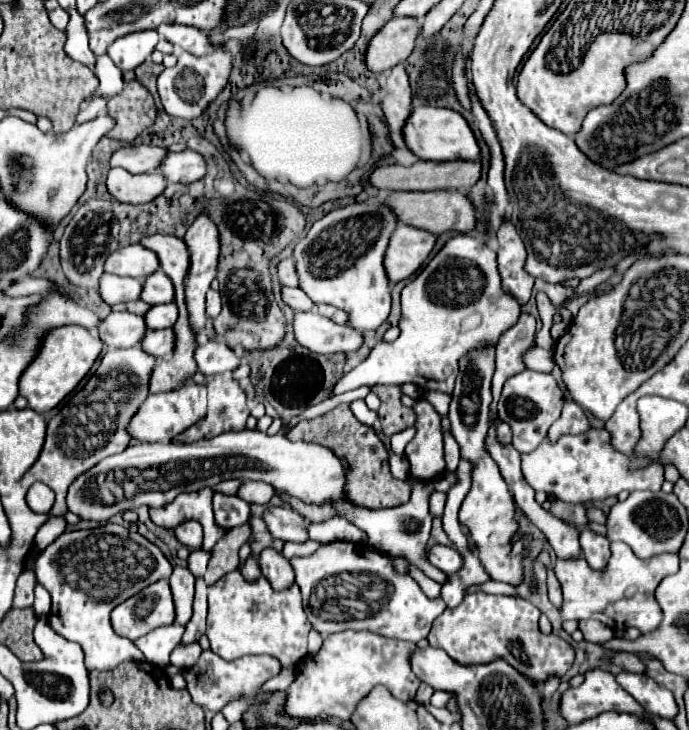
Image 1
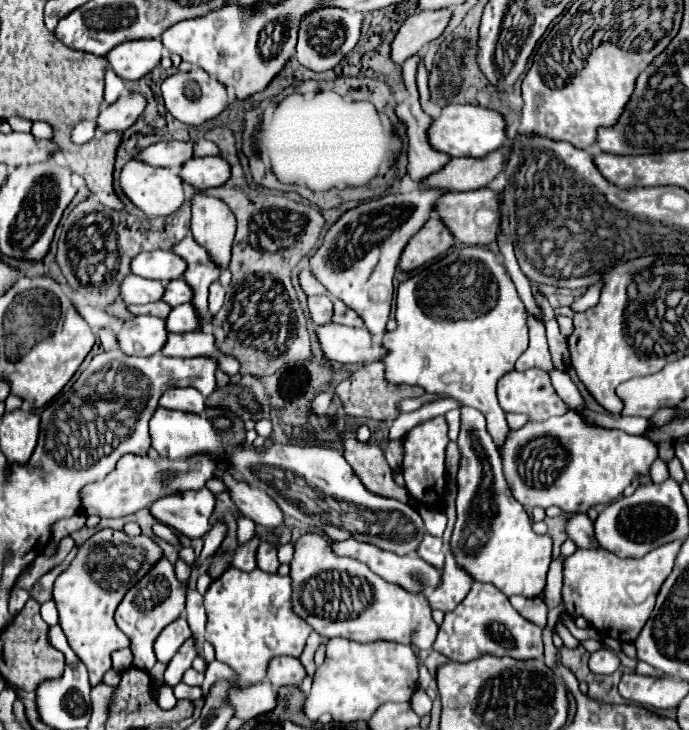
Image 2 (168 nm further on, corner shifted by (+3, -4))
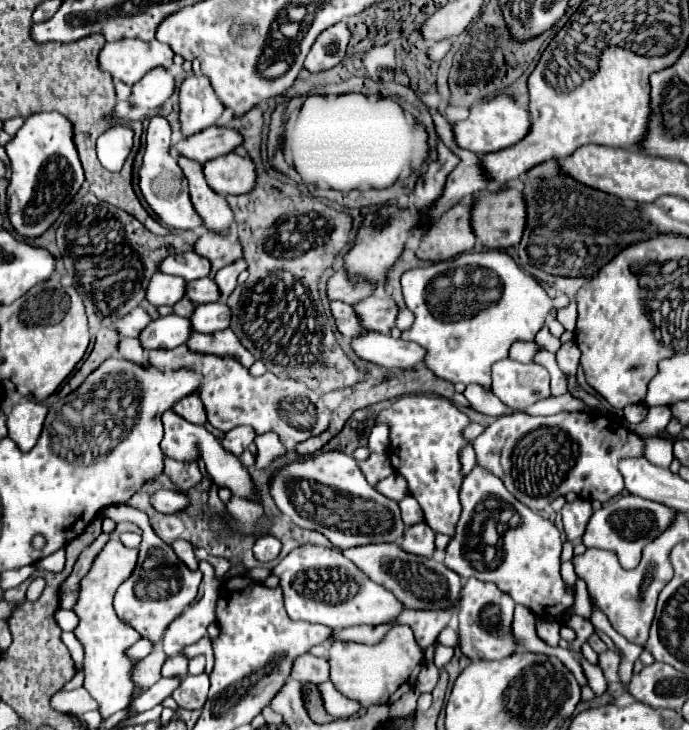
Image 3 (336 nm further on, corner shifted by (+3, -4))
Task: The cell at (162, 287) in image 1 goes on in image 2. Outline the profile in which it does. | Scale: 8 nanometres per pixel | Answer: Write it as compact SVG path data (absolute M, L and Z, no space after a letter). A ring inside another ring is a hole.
M178 278L178 280L172 280L172 282L166 286L166 298L162 298L162 300L168 302L170 306L178 306L178 304L190 302L192 298L194 298L192 288L186 284L184 278Z

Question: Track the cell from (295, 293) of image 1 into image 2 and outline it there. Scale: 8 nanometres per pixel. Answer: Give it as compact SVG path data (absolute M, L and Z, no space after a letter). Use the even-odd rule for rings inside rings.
M310 296L308 298L308 308L314 324L328 324L332 322L334 314L334 302L328 296Z

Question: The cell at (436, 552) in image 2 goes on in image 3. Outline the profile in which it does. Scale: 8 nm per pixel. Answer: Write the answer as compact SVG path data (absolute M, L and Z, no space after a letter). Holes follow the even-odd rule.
M420 522L420 524L406 528L406 534L400 542L400 548L410 554L416 554L416 556L428 556L428 558L434 556L434 552L436 552L434 530L426 522Z

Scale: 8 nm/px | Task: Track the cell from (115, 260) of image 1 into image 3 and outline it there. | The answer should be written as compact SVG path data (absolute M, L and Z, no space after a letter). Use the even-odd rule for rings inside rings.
M180 252L180 254L172 254L172 256L164 258L162 264L158 266L158 270L164 274L182 276L186 282L190 282L196 278L208 276L210 262L202 256L198 256L196 252Z

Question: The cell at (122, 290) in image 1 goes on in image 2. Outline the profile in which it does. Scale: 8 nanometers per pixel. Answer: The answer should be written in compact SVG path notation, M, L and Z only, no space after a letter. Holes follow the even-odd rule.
M128 276L122 282L122 300L126 304L148 304L162 300L166 284L160 280L148 280L140 276Z

